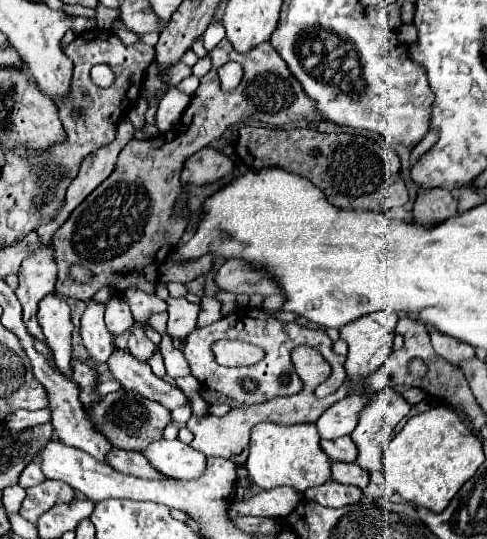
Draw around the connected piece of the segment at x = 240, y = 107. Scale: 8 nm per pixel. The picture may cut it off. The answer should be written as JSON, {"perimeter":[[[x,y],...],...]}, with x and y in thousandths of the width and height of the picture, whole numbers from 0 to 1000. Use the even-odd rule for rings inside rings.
{"perimeter":[[[460,71],[431,96],[431,111],[435,126],[411,145],[411,160],[370,226],[320,256],[267,260],[251,275],[234,319],[148,390],[148,401],[140,401],[140,408],[115,427],[115,438],[107,438],[107,464],[115,468],[119,494],[115,545],[160,557],[189,553],[205,534],[234,534],[242,549],[259,545],[263,534],[316,545],[329,494],[341,486],[353,453],[366,453],[386,416],[386,390],[370,393],[366,408],[353,408],[353,386],[374,345],[370,319],[382,293],[452,256],[468,234],[509,223],[517,212],[522,223],[559,234],[612,223],[661,223],[616,152],[595,137],[587,115],[554,78],[526,85],[509,100],[489,100]],[[472,111],[497,119],[501,145],[480,171],[456,171],[448,126]],[[144,490],[172,490],[193,505],[193,519],[181,527],[156,527],[140,512]]]}

